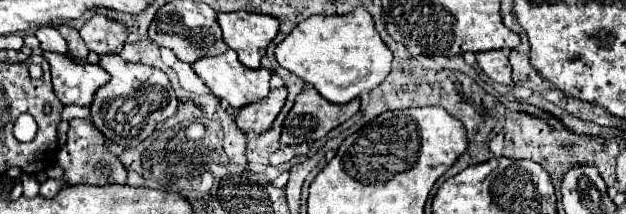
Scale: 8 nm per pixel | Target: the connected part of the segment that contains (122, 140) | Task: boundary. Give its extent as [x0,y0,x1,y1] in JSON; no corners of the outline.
[89,55,177,147]

